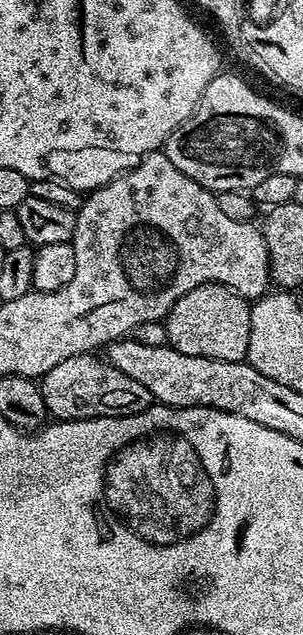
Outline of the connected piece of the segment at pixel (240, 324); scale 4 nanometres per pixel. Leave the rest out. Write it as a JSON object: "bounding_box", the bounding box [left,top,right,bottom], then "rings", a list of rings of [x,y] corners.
{"bounding_box":[165,283,251,363],"rings":[[[205,283],[180,297],[165,317],[166,341],[192,357],[241,363],[248,353],[251,304],[223,283]]]}

